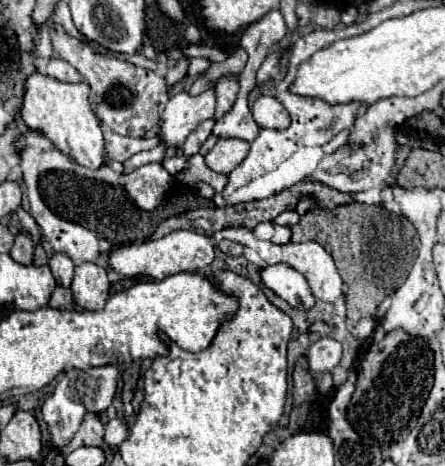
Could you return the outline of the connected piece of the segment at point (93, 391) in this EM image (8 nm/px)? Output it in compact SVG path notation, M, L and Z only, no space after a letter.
M104 365L104 367L90 367L88 371L80 371L80 369L70 369L62 375L62 379L58 381L54 393L50 399L44 401L42 405L42 415L44 421L48 423L50 435L52 435L52 443L56 447L64 447L72 441L74 433L78 431L82 417L86 413L100 413L104 409L110 407L112 397L116 393L116 379L118 379L118 369L114 365Z

